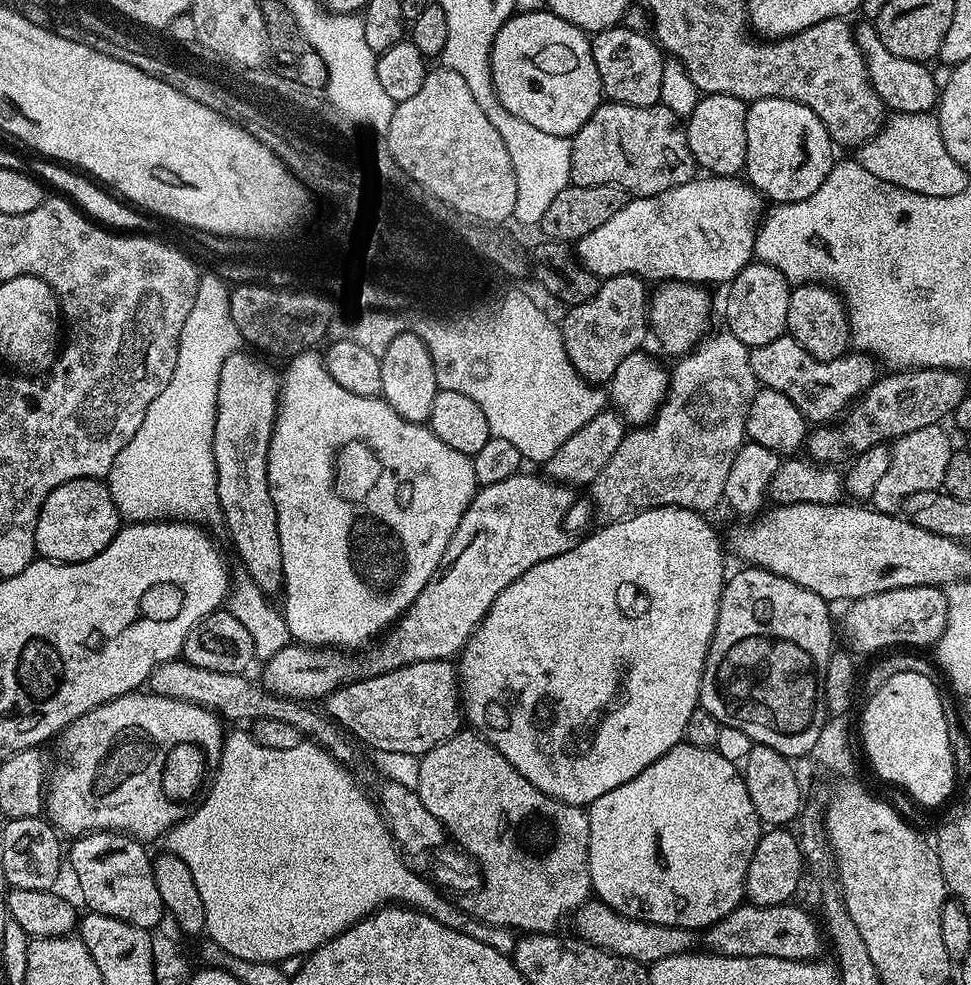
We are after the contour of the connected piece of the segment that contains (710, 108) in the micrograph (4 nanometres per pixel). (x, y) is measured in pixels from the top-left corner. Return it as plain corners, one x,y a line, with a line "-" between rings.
704,94
686,117
688,141
697,165
714,176
743,173
746,162
746,114
748,104
730,94

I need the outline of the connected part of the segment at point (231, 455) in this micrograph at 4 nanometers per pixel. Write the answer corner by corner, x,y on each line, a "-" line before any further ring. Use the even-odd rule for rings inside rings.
233,353
222,364
214,432
214,458
222,522
244,567
266,594
283,587
277,511
270,496
268,456
279,404
279,377
259,357

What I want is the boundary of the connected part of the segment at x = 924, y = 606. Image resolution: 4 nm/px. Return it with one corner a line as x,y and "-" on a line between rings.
935,584
918,586
917,588
899,588
898,590
882,590
882,594
870,594
861,600
853,600
844,612
844,636
853,644
857,653
876,652
879,648
892,650
895,644
928,644
935,645
942,638
948,621
948,593
943,587

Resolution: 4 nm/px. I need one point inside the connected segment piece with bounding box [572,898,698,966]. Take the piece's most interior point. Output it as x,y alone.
597,923

